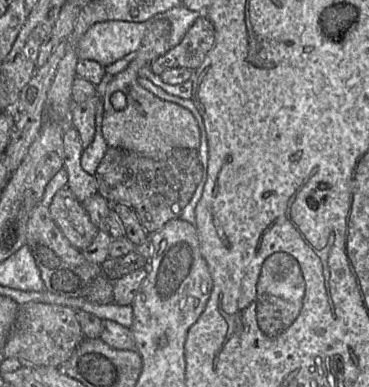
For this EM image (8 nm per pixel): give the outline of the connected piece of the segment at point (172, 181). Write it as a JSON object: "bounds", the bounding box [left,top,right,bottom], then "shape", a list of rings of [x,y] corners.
{"bounds":[94,147,203,234],"shape":[[[108,147],[94,175],[98,194],[110,204],[130,206],[148,234],[159,231],[168,221],[180,218],[202,176],[203,165],[196,149],[178,148],[163,160],[153,160],[118,147]]]}

